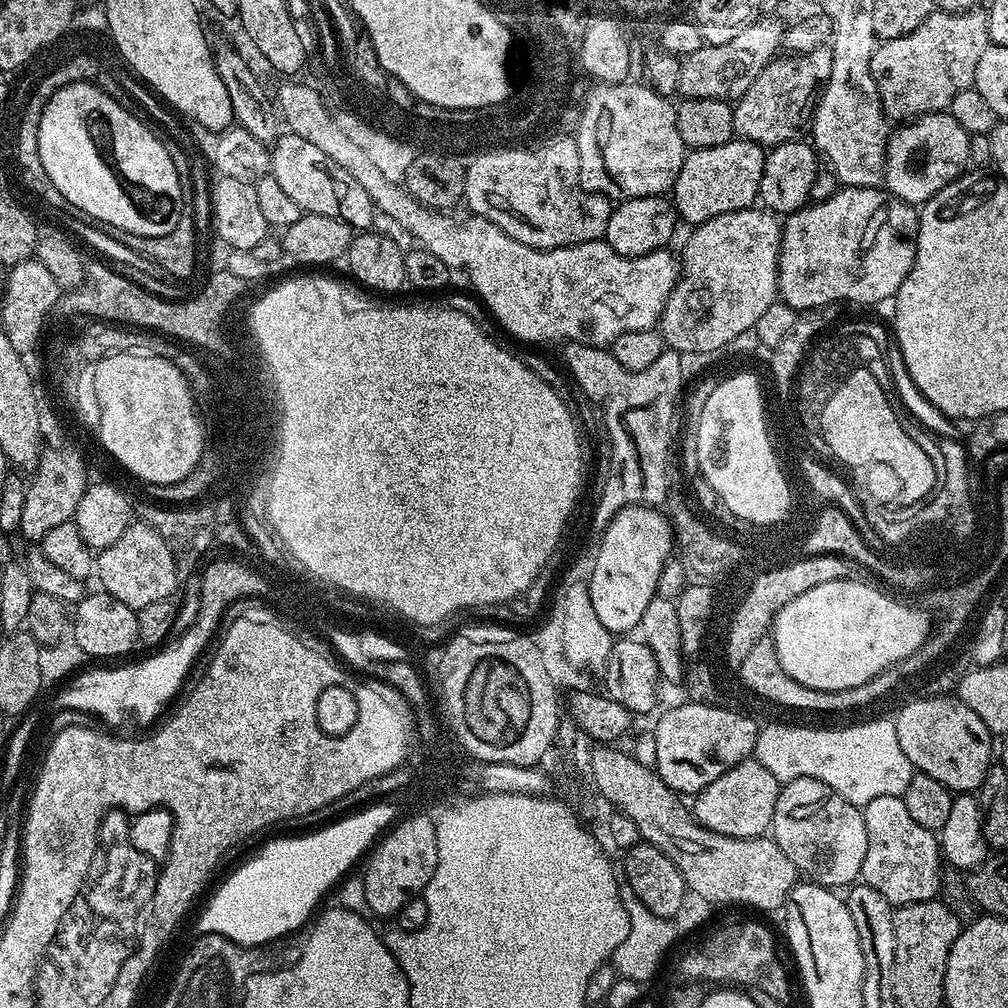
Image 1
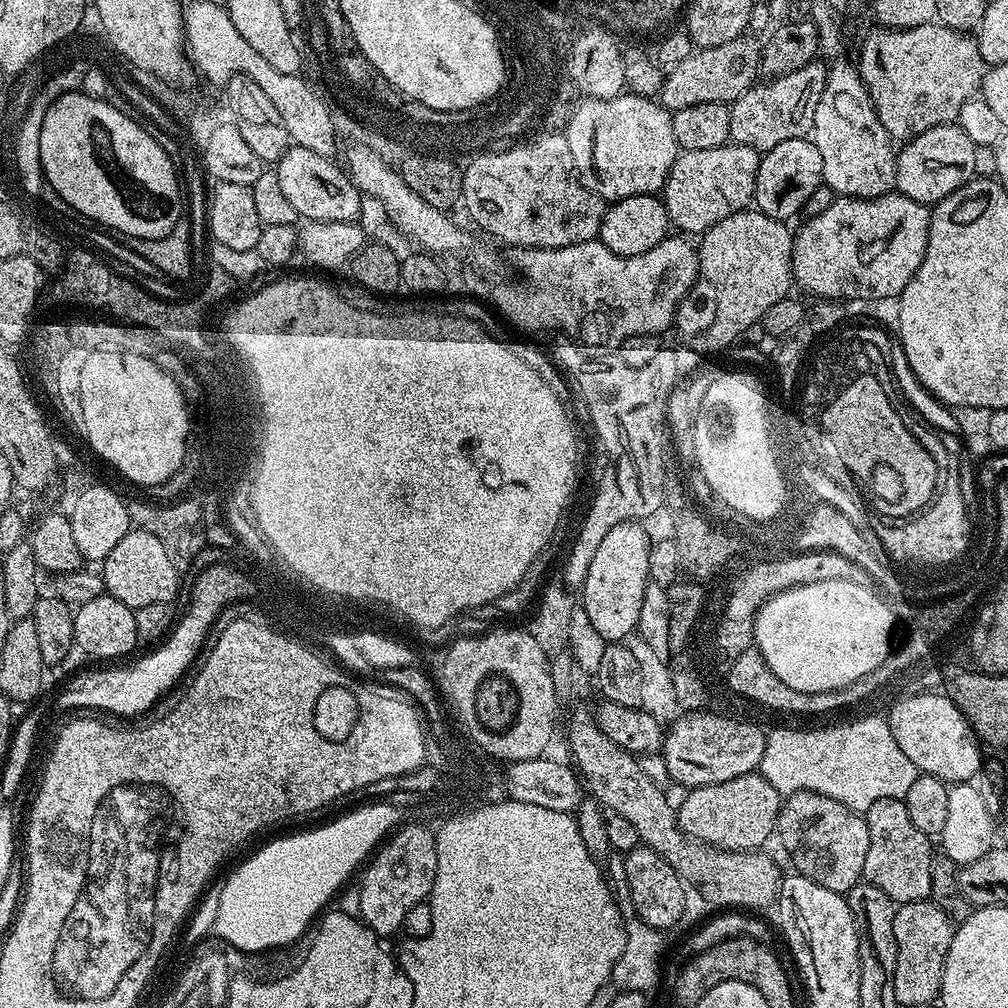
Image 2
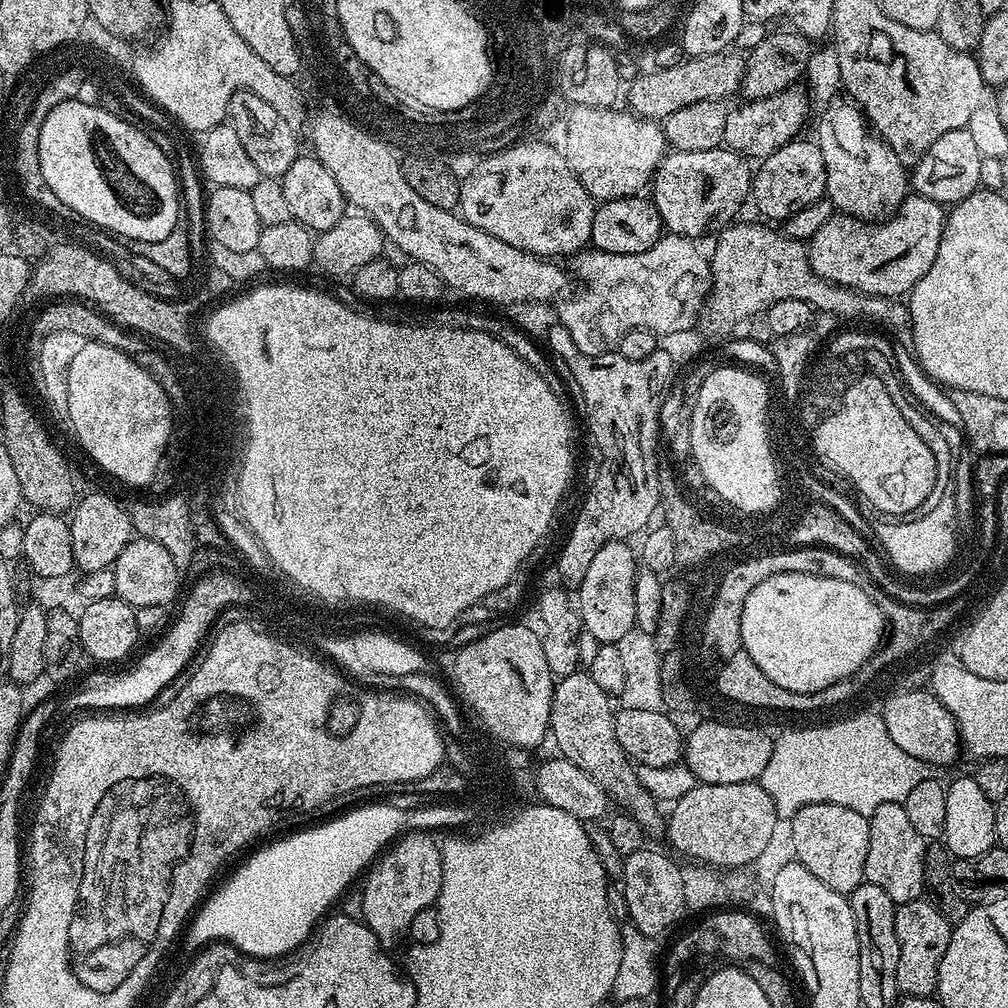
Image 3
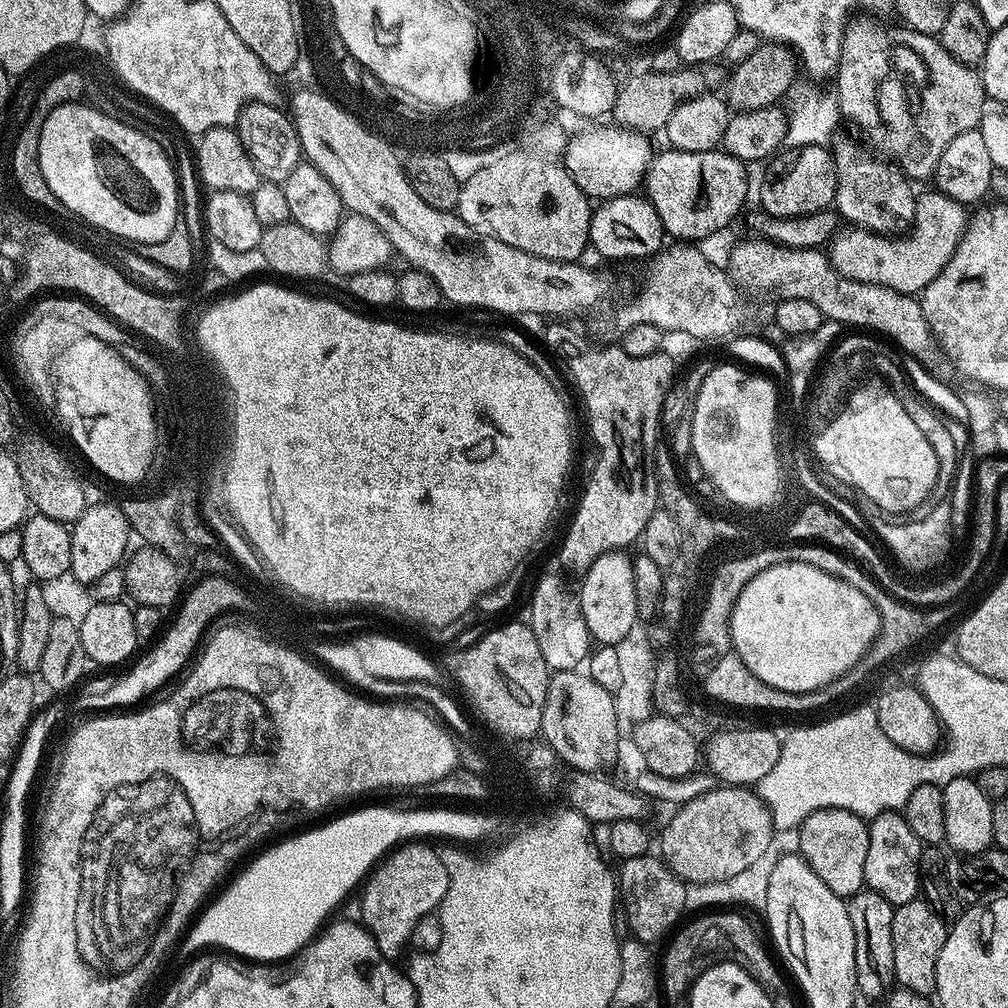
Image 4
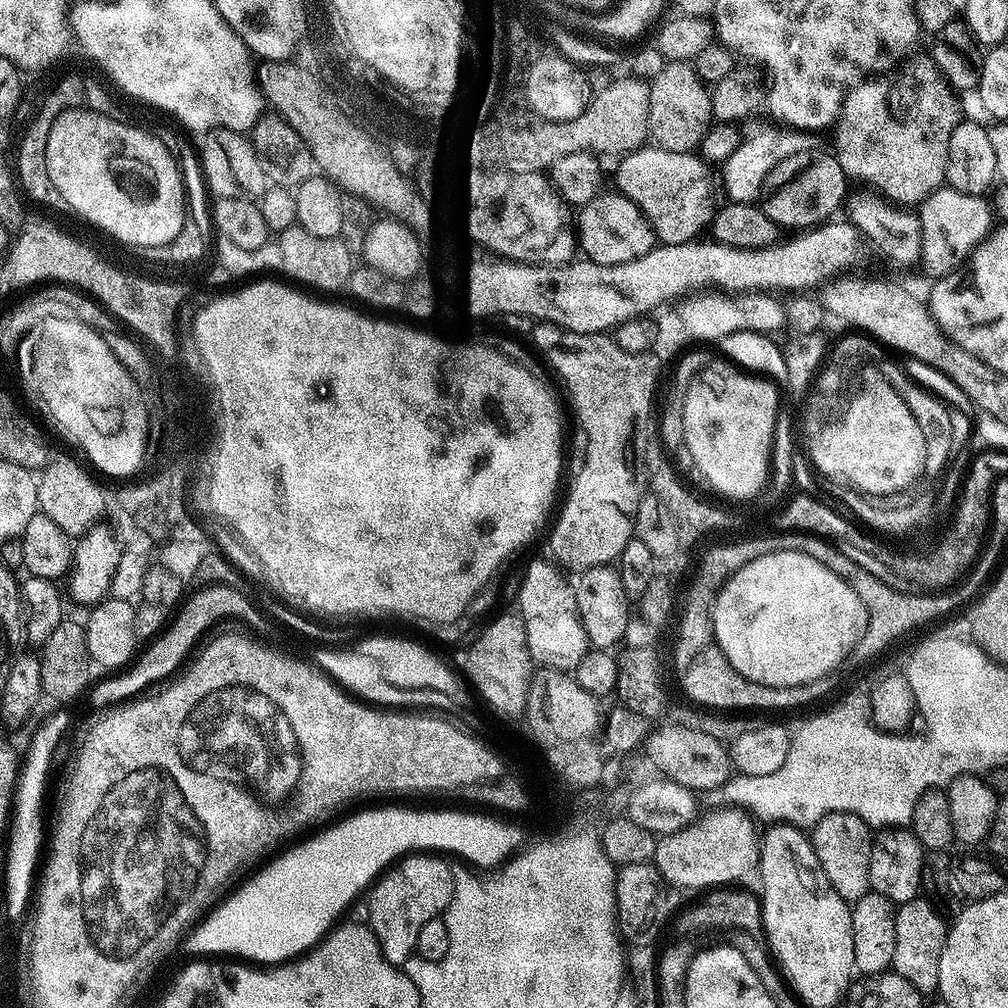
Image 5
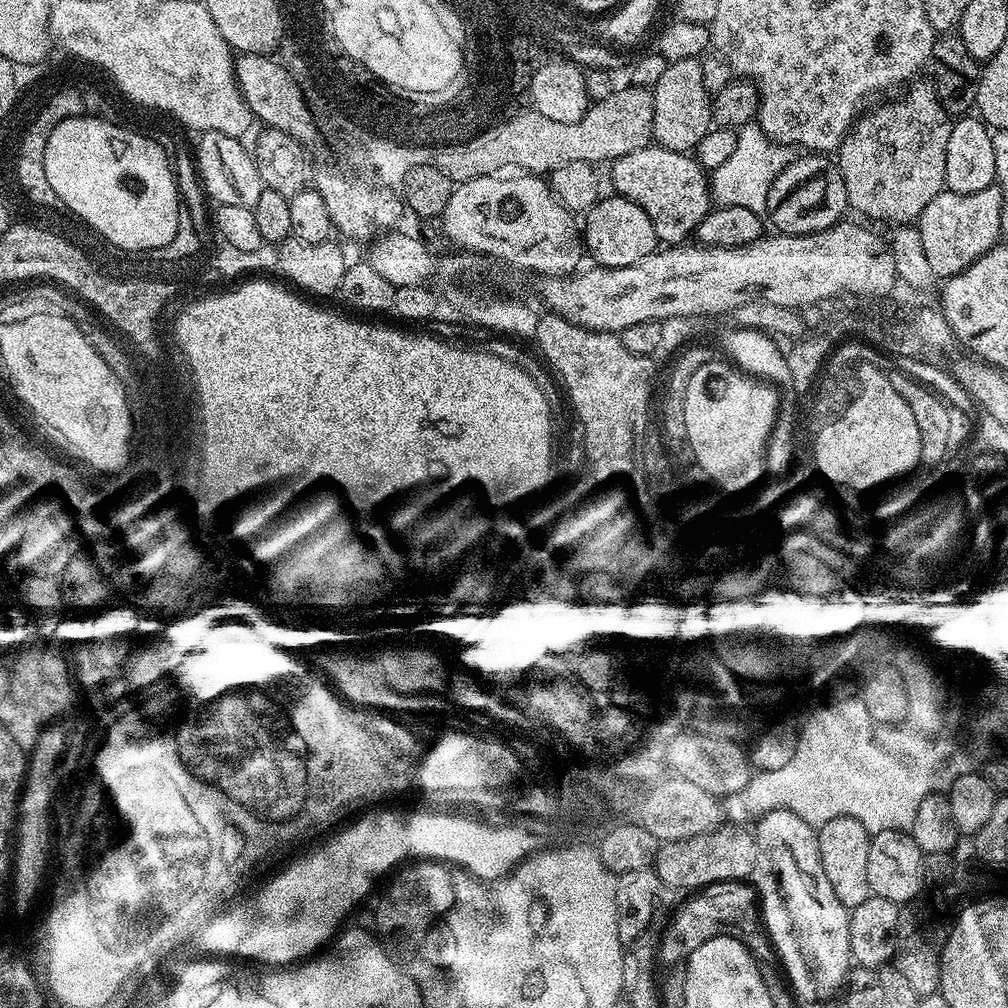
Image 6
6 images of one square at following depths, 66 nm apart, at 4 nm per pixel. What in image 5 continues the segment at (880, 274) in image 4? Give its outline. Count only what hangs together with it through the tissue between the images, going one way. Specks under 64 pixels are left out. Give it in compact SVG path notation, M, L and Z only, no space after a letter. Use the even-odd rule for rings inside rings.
M941 186L919 205L922 248L920 260L932 278L939 278L965 263L973 249L984 240L994 226L994 213L984 196L971 196L947 186Z

